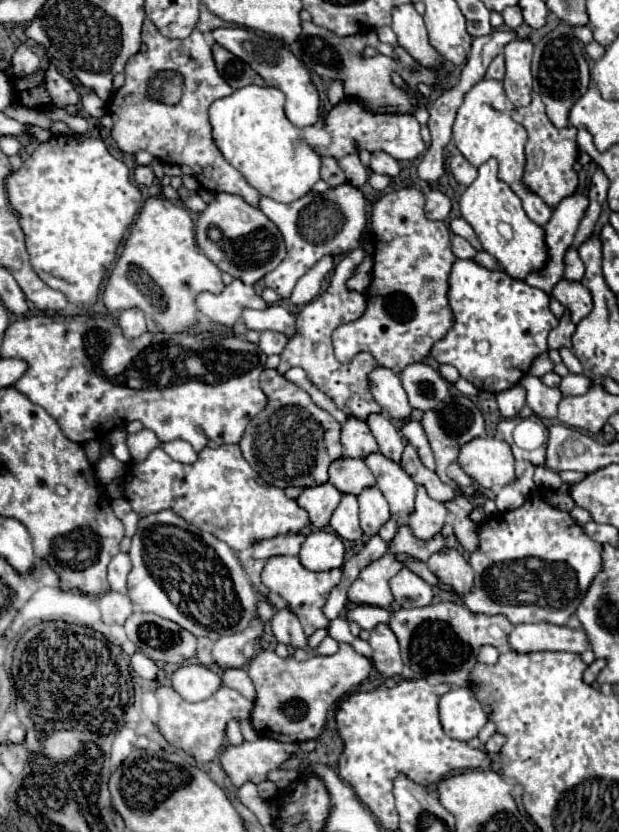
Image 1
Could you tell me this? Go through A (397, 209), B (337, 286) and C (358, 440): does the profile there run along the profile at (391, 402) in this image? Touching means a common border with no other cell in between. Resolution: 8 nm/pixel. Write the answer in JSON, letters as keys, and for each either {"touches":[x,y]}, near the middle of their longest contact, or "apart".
{"A":{"touches":[389,369]},"B":{"touches":[372,393]},"C":"apart"}

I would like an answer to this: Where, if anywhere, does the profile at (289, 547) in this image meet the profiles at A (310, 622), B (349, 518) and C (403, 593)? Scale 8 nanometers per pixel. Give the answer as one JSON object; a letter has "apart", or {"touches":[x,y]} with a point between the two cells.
{"A":{"touches":[280,555]},"B":"apart","C":"apart"}

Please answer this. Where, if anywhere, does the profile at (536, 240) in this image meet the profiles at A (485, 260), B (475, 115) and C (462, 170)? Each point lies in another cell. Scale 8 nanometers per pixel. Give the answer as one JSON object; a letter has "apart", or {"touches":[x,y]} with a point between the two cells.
{"A":{"touches":[494,258]},"B":{"touches":[511,189]},"C":{"touches":[473,180]}}

